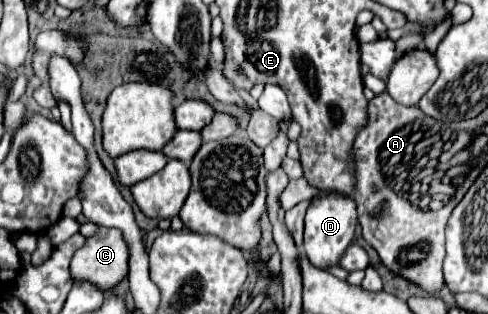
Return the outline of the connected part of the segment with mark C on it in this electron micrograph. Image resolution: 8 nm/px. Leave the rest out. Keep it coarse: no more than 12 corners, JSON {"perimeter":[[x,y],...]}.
{"perimeter":[[98,225],[76,251],[72,279],[108,291],[126,277],[122,233]]}

